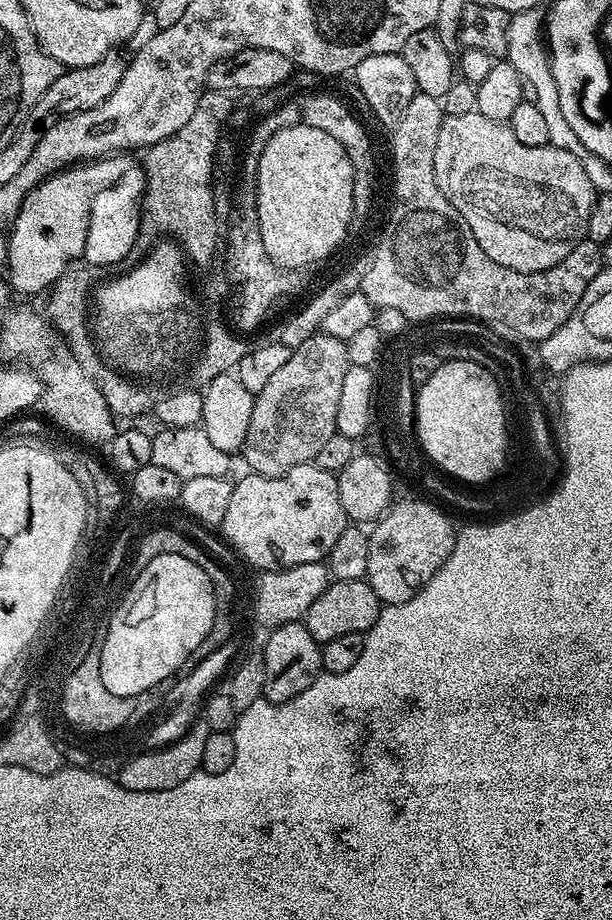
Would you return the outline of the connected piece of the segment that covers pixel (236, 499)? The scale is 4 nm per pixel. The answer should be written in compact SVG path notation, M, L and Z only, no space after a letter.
M314 462L310 464L299 464L294 466L282 476L257 476L255 474L247 474L239 481L238 479L232 485L232 493L230 494L230 507L226 509L226 518L222 525L222 536L230 545L236 556L241 561L244 560L248 564L253 564L256 570L260 572L269 572L270 570L286 570L290 566L302 566L302 562L321 562L330 554L330 550L334 546L334 542L338 542L338 537L342 535L342 530L349 527L350 521L347 514L342 510L342 502L338 498L338 482L335 475L326 470L322 470Z

